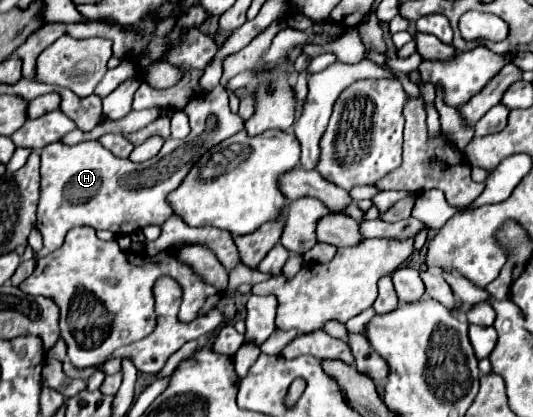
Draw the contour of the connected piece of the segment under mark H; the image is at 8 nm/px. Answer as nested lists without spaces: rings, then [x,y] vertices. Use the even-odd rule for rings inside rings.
[[[222,85],[192,99],[186,107],[186,115],[190,117],[190,135],[184,139],[168,139],[158,155],[144,163],[120,159],[104,149],[100,141],[82,141],[76,145],[52,143],[44,147],[36,223],[36,228],[44,237],[44,247],[36,253],[36,259],[56,251],[72,227],[88,225],[96,231],[108,229],[114,235],[130,235],[146,225],[162,225],[172,215],[166,195],[182,183],[190,167],[210,147],[244,129],[242,117],[230,111],[228,91]]]

